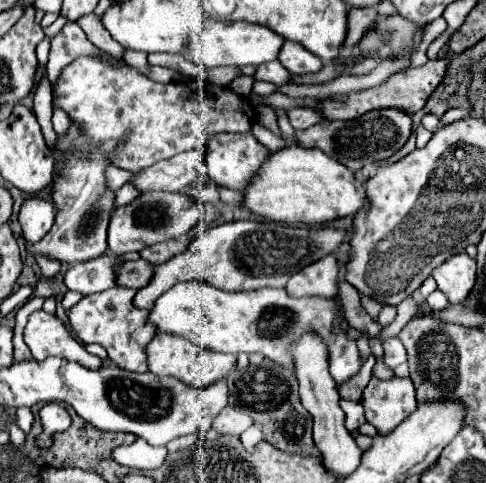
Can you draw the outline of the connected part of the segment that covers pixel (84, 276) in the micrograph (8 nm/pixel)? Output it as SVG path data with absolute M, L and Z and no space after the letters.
M108 253L100 259L72 265L64 275L64 285L82 295L106 291L116 285L116 271L112 271L116 265L120 265L120 261Z

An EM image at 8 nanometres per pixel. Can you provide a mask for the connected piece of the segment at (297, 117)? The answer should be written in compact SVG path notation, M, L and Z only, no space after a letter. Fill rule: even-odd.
M292 107L292 109L284 109L286 111L286 117L290 121L290 125L296 129L296 131L304 131L316 123L322 121L320 113L316 113L314 109L310 107Z

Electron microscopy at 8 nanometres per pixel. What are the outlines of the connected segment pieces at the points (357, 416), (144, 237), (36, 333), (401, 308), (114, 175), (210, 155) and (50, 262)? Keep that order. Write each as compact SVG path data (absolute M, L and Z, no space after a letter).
M340 399L340 407L344 409L346 415L346 429L354 431L358 429L362 423L366 423L364 419L364 409L360 401L350 401L350 399Z
M146 191L140 193L134 201L124 207L118 207L112 213L108 227L108 247L112 253L122 255L128 251L142 251L160 241L170 241L180 235L186 235L200 219L204 205L198 199L192 199L184 193L170 191Z
M34 311L28 317L24 327L24 343L30 347L36 361L44 361L46 357L62 357L68 361L76 361L82 367L98 369L102 365L100 357L90 355L84 345L80 345L64 323L46 311Z
M411 296L402 301L397 306L395 320L382 330L380 334L381 341L397 336L406 323L417 314L418 307L420 307L419 302Z
M108 167L108 171L106 171L106 179L110 181L108 185L116 191L116 189L120 189L124 183L128 183L134 175L136 175L138 171L126 171L126 169L120 169L120 167Z
M220 133L220 135L214 135L206 147L208 175L218 187L244 191L248 187L252 175L256 175L256 171L262 167L262 163L268 159L268 155L270 155L270 151L262 143L258 143L252 133L248 133L248 135Z
M36 255L35 260L40 267L41 275L43 277L51 278L51 277L56 276L60 272L61 265L58 261L54 259Z

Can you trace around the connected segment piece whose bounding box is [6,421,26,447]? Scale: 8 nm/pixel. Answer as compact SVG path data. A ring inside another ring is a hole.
M12 421L12 427L8 425L8 427L6 427L6 433L10 435L10 441L12 441L14 445L20 447L20 445L24 443L24 437L26 437L26 435L24 435L24 431L18 427L18 421Z

